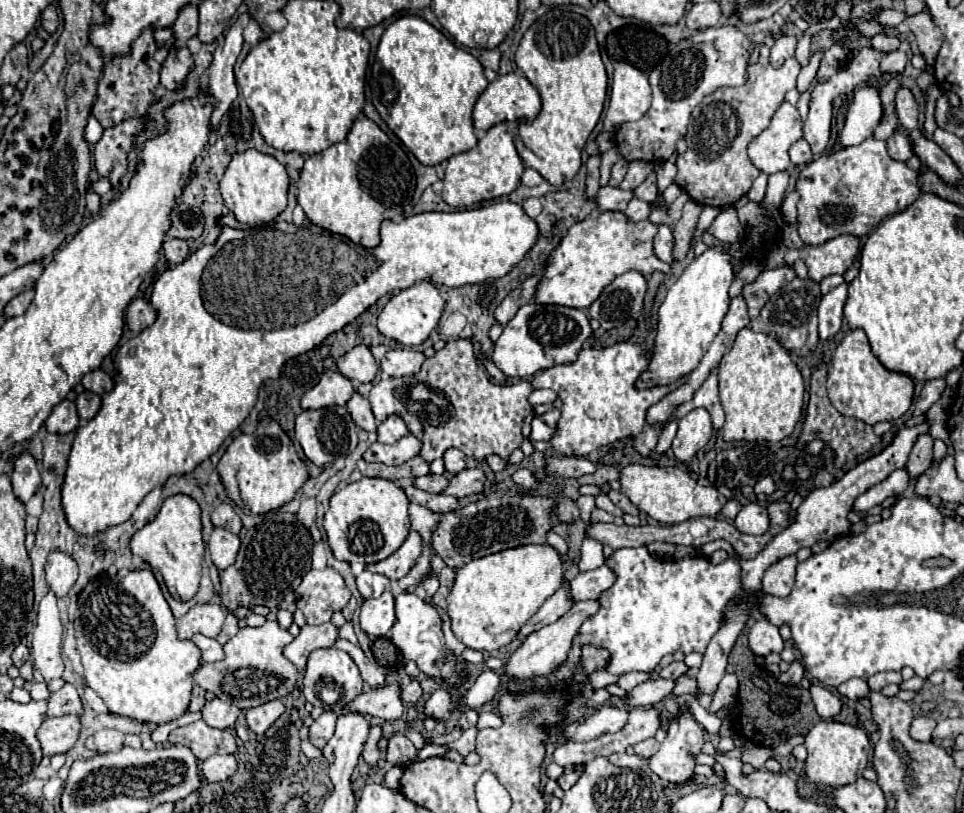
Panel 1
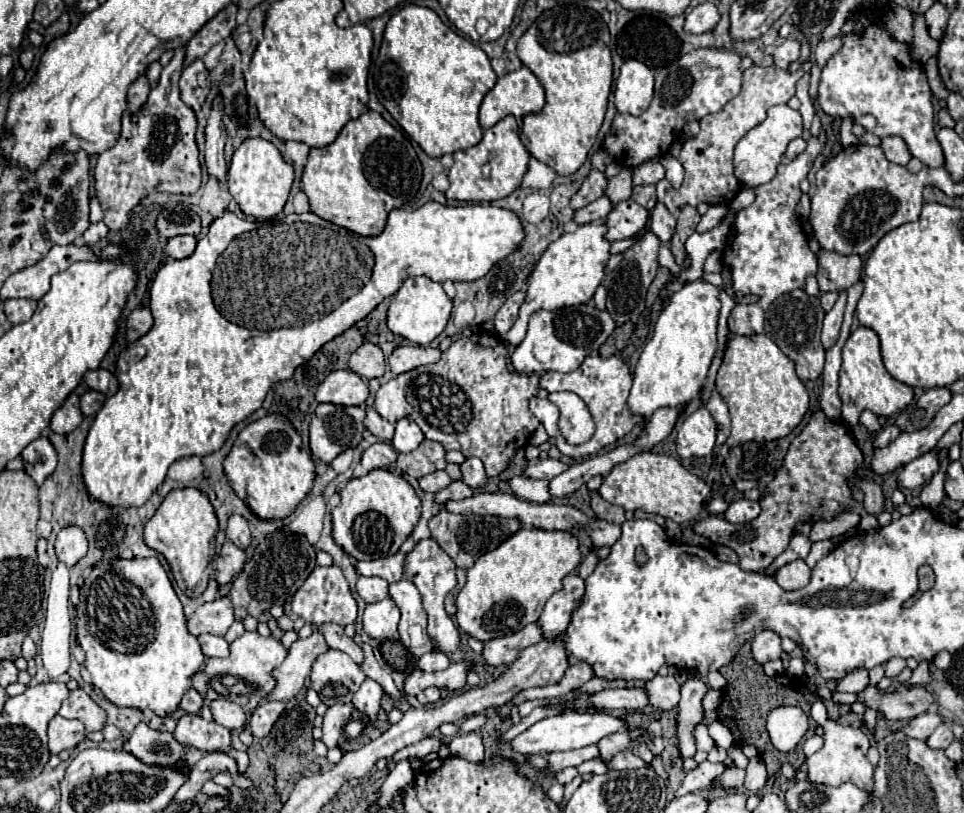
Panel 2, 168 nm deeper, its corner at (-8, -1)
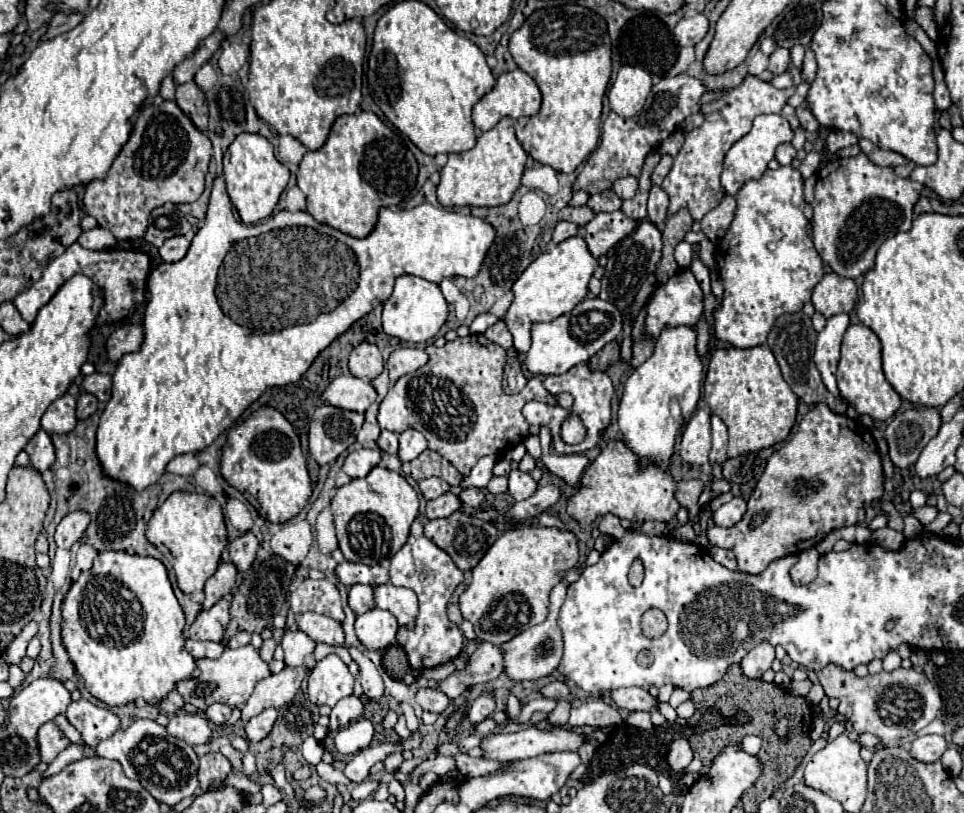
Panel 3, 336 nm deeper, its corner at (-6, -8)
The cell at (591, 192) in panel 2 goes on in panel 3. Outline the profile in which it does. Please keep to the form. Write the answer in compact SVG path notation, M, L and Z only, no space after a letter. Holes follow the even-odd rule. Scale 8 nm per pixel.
M585 204L585 206L565 206L559 212L559 220L571 220L579 226L585 226L589 220L595 218L595 212Z

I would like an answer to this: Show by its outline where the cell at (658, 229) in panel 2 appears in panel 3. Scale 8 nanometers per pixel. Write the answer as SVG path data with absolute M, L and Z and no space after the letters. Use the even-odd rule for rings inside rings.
M653 186L649 192L649 202L647 202L647 220L655 224L657 228L661 228L667 220L667 206L669 206L667 194L659 186Z

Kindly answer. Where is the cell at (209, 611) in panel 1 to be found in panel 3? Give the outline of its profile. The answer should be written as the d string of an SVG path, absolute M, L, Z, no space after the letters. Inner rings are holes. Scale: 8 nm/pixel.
M223 598L209 610L199 612L195 622L189 626L189 638L221 642L227 624L229 624L229 600Z

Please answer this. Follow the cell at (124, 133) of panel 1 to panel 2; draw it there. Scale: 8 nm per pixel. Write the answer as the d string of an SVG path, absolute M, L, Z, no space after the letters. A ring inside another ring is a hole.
M177 49L175 57L163 67L159 85L151 89L145 105L131 115L131 131L122 131L117 145L99 155L95 167L95 199L105 217L103 223L113 231L125 231L135 217L135 207L149 193L195 193L201 185L201 163L195 143L197 119L181 97L177 81L183 71L185 49Z

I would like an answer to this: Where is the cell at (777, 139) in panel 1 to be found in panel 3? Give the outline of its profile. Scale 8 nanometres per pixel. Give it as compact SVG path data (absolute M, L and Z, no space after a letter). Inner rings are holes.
M761 114L761 116L757 116L753 120L751 132L745 134L741 140L737 140L725 156L725 168L723 168L723 174L721 174L721 184L723 184L725 192L735 196L735 192L741 190L745 182L759 180L765 174L767 164L775 158L777 146L785 144L785 142L791 142L791 140L793 140L793 130L781 114Z

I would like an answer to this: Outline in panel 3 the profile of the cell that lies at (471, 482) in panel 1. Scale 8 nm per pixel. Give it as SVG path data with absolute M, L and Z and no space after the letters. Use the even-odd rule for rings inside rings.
M447 492L447 494L443 494L443 496L427 502L425 514L427 514L427 518L445 518L445 516L451 516L453 512L461 510L461 506L463 504L461 504L459 496Z

